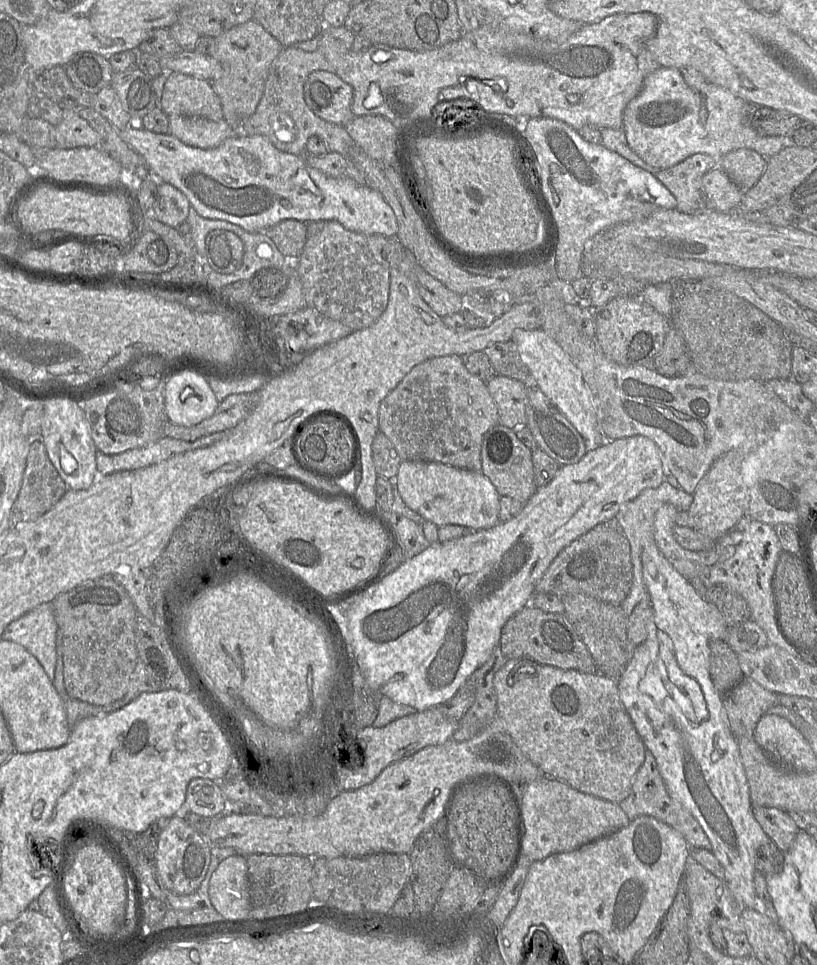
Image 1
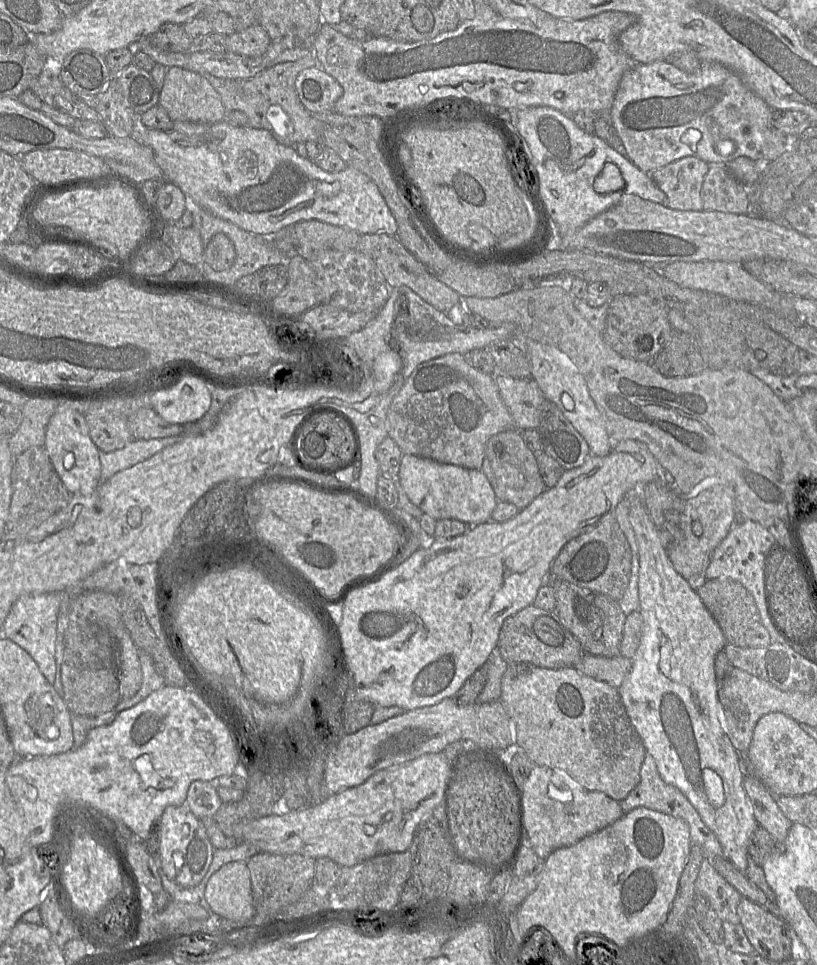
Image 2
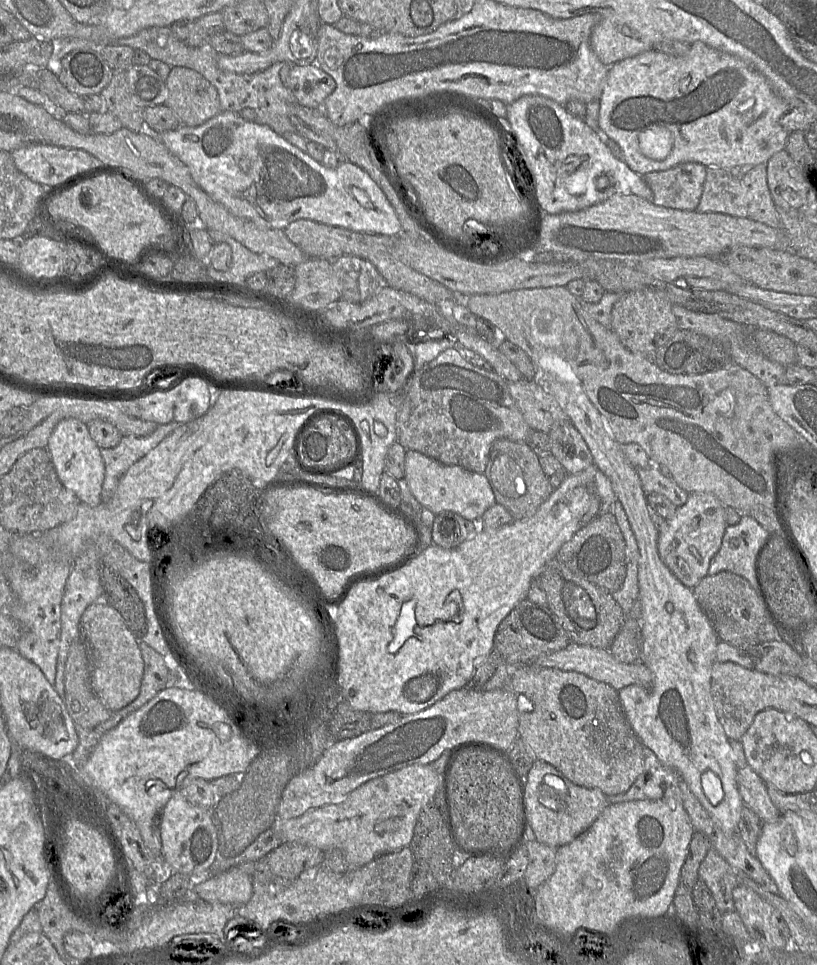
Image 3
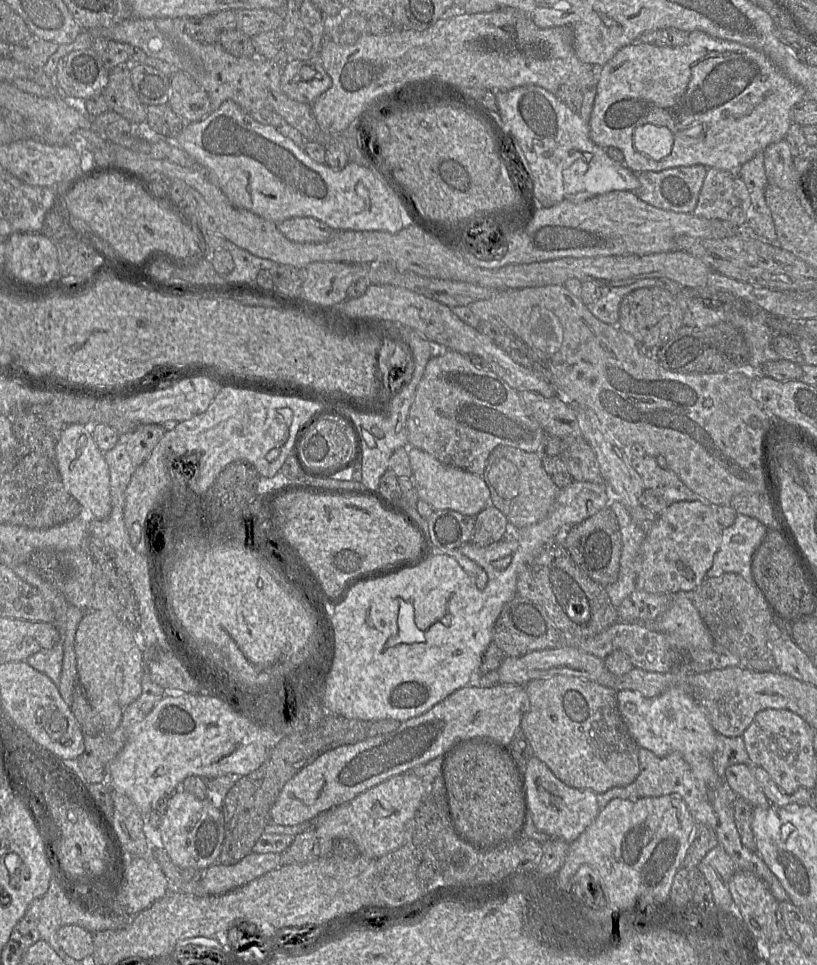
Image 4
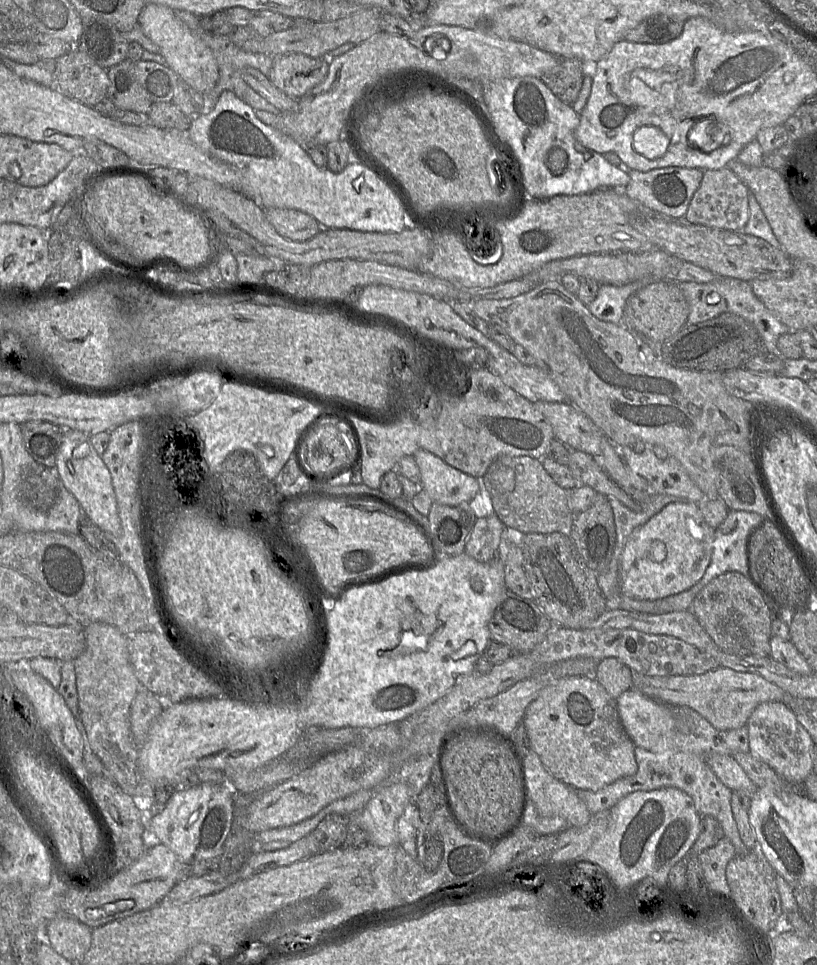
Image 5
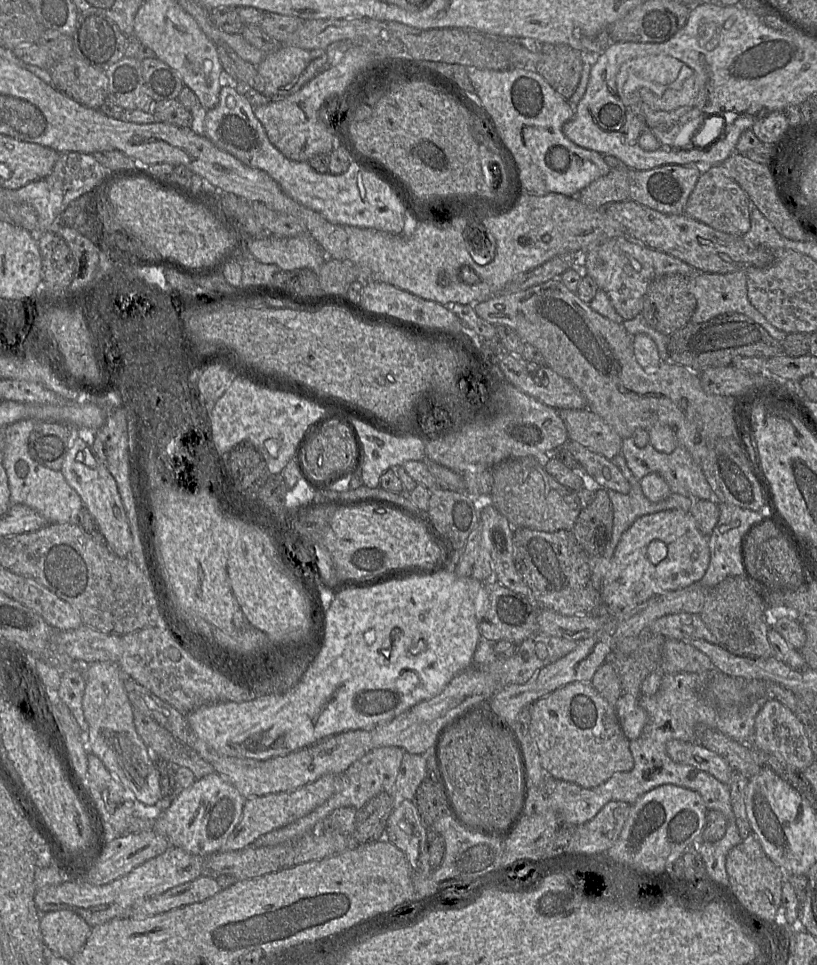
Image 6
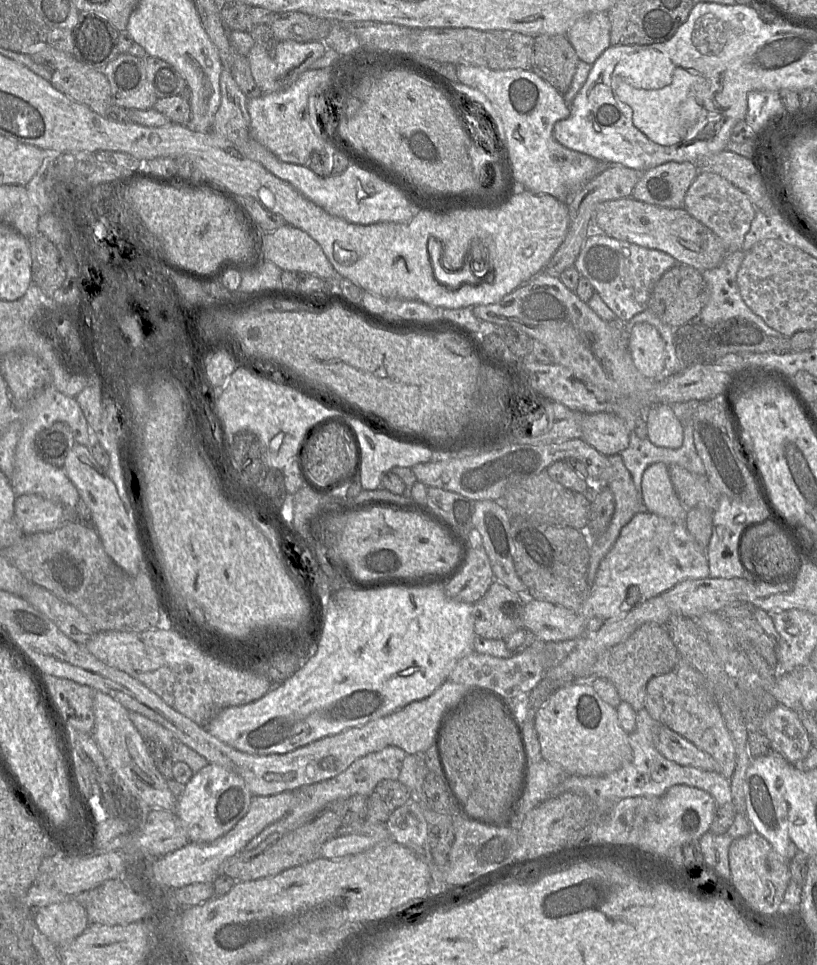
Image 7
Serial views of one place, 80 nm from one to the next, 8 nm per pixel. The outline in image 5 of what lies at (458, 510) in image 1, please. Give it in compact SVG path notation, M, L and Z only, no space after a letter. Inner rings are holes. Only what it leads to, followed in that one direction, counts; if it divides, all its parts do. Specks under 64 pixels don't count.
M418 448L413 457L421 473L420 488L426 491L434 503L457 506L461 503L469 503L479 492L482 485L481 479L470 476L448 465L433 453Z

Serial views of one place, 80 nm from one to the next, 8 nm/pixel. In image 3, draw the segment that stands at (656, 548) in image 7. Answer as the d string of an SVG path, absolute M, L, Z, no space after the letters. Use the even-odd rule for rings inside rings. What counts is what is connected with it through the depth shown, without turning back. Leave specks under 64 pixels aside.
M692 493L687 501L677 507L675 514L665 519L658 531L658 553L661 561L674 576L687 588L693 589L705 576L710 561L718 552L727 527L725 521L725 506L714 495L708 493Z

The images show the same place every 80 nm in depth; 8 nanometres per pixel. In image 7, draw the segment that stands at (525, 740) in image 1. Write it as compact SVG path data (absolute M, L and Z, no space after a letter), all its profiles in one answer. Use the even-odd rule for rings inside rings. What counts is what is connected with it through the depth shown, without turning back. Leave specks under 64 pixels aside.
M575 681L555 691L537 711L534 719L542 759L571 775L598 776L611 773L632 760L628 735L621 727L617 711L605 703L591 686L591 681Z

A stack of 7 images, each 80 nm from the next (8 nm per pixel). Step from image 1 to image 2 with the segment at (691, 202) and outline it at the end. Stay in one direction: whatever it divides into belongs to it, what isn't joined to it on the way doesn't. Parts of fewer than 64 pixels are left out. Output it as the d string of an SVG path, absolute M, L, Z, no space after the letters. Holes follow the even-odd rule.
M686 156L650 173L656 185L665 193L663 205L684 211L703 210L702 184L710 164Z

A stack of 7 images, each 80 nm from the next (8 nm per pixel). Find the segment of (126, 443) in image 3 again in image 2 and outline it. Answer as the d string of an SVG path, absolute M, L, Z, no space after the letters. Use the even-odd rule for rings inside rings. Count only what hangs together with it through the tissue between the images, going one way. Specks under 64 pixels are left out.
M170 436L148 440L132 440L122 449L117 449L112 452L99 450L101 462L100 483L104 483L117 472L149 459L165 447L182 441L184 437Z

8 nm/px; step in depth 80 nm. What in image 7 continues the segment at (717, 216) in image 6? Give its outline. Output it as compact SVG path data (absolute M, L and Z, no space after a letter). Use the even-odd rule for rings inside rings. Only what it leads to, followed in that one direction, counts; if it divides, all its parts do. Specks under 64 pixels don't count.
M699 172L686 193L683 208L720 237L725 244L726 255L742 250L745 235L757 212L744 192L712 172Z

